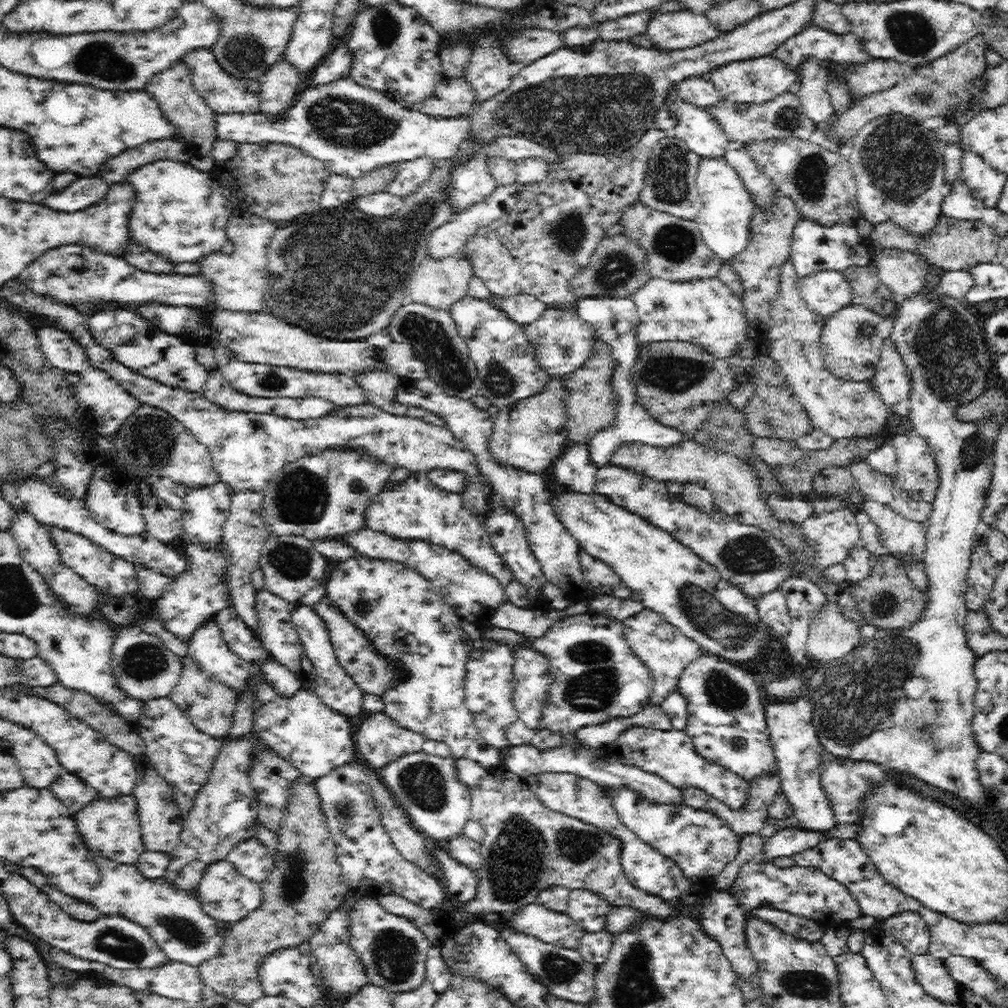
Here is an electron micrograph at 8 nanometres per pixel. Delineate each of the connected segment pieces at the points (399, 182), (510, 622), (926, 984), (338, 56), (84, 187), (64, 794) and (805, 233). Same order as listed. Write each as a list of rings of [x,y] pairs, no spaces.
[[[422,157],[400,163],[400,170],[387,186],[387,192],[400,197],[408,196],[423,180],[430,177],[436,161],[430,157]]]
[[[507,599],[496,606],[495,613],[490,618],[488,625],[499,626],[500,628],[513,628],[518,632],[527,634],[527,636],[538,638],[562,614],[576,614],[577,611],[587,612],[586,602],[572,603],[565,611],[554,610],[542,614],[533,607],[528,609],[522,608]]]
[[[929,952],[922,955],[911,955],[911,967],[915,970],[917,982],[928,991],[928,994],[944,1002],[959,1002],[960,987],[948,973],[942,959]]]
[[[349,43],[340,44],[325,56],[311,76],[311,84],[320,85],[348,79],[354,74],[355,51]]]
[[[78,176],[70,186],[54,190],[44,200],[44,206],[61,213],[84,210],[104,198],[110,188],[111,184],[100,177]]]
[[[68,771],[56,776],[48,788],[60,802],[70,808],[71,815],[75,815],[80,808],[100,797],[97,790],[89,787],[83,778]]]
[[[802,217],[795,224],[792,243],[792,265],[799,275],[809,275],[819,270],[838,270],[843,272],[849,266],[873,266],[878,251],[869,238],[861,234],[858,222],[824,223],[819,219]]]

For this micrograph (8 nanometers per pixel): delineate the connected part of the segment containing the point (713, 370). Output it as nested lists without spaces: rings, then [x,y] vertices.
[[[590,297],[587,299],[579,299],[579,316],[582,320],[585,320],[590,324],[590,331],[594,332],[597,339],[604,341],[609,345],[612,356],[614,356],[615,366],[612,372],[612,381],[611,386],[613,387],[613,392],[615,395],[615,416],[613,424],[606,429],[603,429],[601,432],[598,432],[590,441],[591,457],[594,459],[594,462],[598,466],[604,466],[610,460],[612,452],[616,451],[618,447],[625,443],[647,445],[652,447],[660,448],[678,448],[686,442],[692,440],[691,435],[698,431],[700,426],[706,422],[708,414],[712,406],[716,402],[724,402],[727,400],[728,394],[733,390],[733,385],[735,377],[742,371],[748,370],[747,367],[751,363],[751,358],[753,356],[758,356],[762,354],[760,352],[760,346],[764,344],[758,344],[757,352],[754,352],[753,344],[745,344],[742,347],[742,351],[736,357],[731,359],[720,360],[714,356],[707,355],[704,350],[702,350],[700,345],[696,345],[694,342],[690,341],[660,341],[660,342],[639,342],[638,336],[638,325],[640,324],[640,315],[636,306],[636,303],[633,301],[632,297]]]

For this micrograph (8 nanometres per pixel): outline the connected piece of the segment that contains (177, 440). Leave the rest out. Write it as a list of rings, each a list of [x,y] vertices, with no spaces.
[[[141,404],[136,413],[125,422],[120,436],[112,442],[120,452],[119,458],[111,463],[116,464],[125,475],[130,474],[132,478],[135,475],[138,480],[148,476],[168,476],[175,483],[185,484],[188,489],[224,483],[215,470],[209,449],[200,444],[182,422],[160,407]]]

